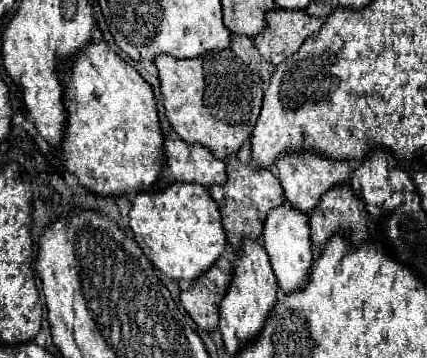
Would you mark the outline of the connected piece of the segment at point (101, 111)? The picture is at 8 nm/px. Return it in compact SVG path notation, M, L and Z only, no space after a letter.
M105 41L91 43L69 65L71 75L67 83L63 83L65 95L63 103L67 107L67 129L61 143L63 163L69 173L73 173L83 187L93 191L99 197L107 195L127 195L133 197L135 193L147 191L155 185L161 175L165 163L165 137L159 125L157 115L157 99L151 85L129 65L125 63L115 51L107 47Z

